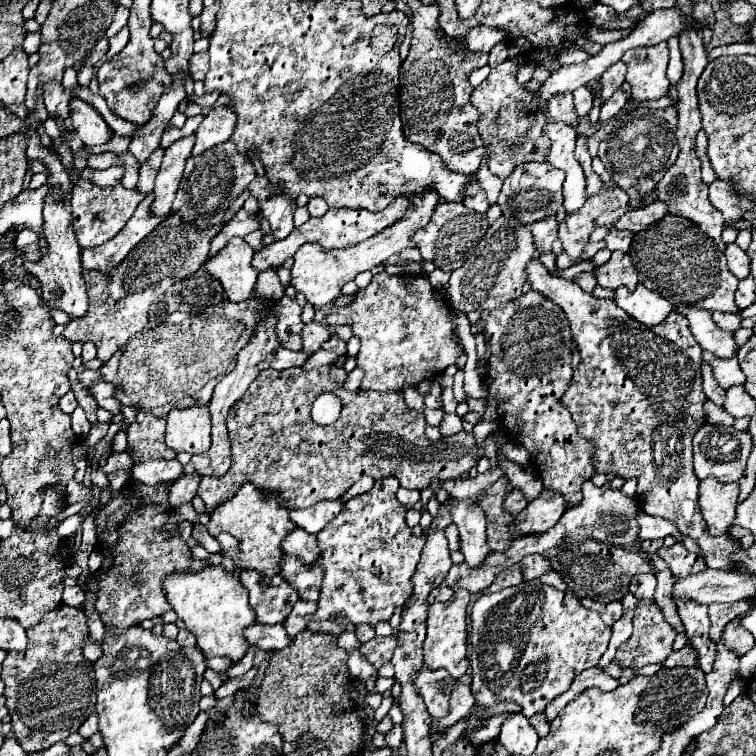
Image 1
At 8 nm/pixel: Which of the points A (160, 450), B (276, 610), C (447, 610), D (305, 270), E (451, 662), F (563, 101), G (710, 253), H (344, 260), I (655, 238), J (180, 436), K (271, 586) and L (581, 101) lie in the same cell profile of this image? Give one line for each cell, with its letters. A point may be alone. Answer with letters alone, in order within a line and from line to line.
A
B K
C E
D H
F
G I
J
L

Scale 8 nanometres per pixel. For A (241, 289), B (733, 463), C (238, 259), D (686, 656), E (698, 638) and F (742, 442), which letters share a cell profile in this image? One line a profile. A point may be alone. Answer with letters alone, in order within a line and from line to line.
A C
B F
D
E

